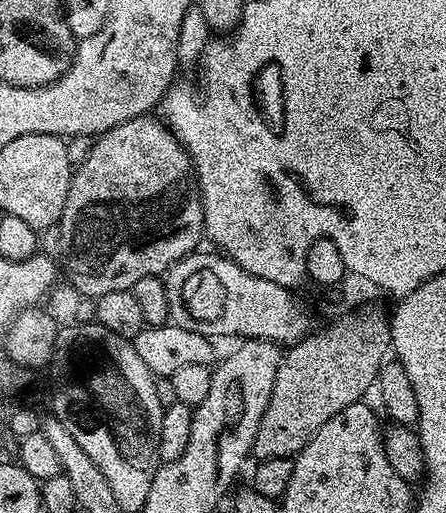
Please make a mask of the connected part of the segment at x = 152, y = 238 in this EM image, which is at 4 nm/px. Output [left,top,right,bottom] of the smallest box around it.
[58,116,205,298]

